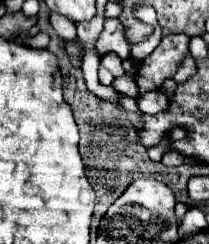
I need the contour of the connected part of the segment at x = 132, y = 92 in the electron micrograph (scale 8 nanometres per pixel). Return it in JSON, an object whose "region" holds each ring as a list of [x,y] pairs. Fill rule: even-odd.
{"region":[[[133,75],[117,77],[117,79],[113,81],[113,87],[115,87],[119,93],[125,93],[125,95],[129,95],[129,97],[133,97],[133,99],[139,95],[139,91],[137,91],[137,83],[135,83]]]}

